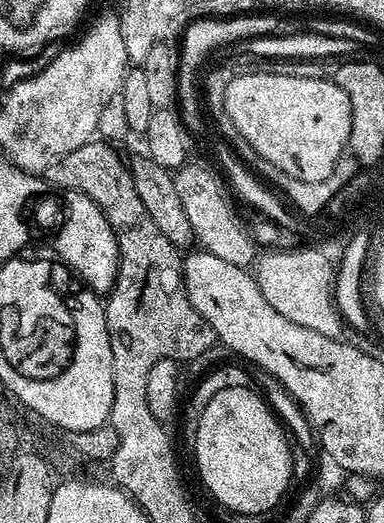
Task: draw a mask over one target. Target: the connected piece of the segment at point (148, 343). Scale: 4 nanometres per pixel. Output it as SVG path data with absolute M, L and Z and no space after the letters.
M93 138L85 146L73 150L73 154L65 154L53 166L49 166L45 179L48 185L55 187L56 184L62 190L80 192L97 202L115 232L119 243L119 269L115 284L106 297L107 304L105 303L107 329L113 346L113 378L119 376L119 384L135 384L135 376L139 376L139 380L148 380L149 370L153 370L157 362L191 360L198 352L207 352L211 347L216 347L217 341L214 330L208 326L205 318L201 318L187 297L180 249L171 244L169 238L161 234L161 230L157 230L153 218L149 218L149 210L145 210L141 198L137 198L128 161L123 161L111 148L114 147L110 143Z

